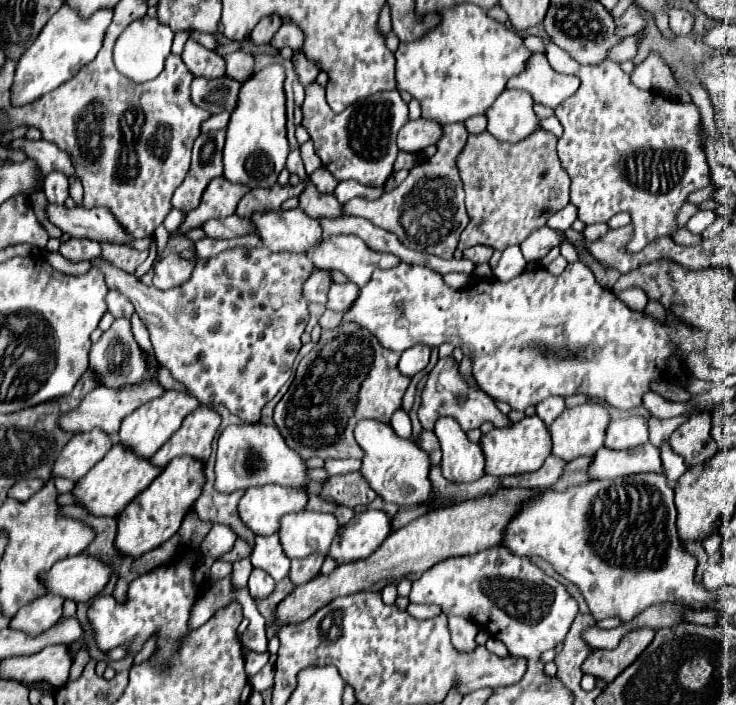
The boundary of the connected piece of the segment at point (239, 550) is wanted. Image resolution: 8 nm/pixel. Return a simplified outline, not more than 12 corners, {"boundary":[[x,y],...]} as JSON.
{"boundary":[[238,537],[231,551],[219,559],[235,562],[249,557],[251,547]]}

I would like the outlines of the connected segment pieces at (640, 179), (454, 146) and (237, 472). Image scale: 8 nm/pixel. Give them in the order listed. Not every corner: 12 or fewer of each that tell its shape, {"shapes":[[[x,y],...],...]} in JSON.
{"shapes":[[[579,65],[555,109],[571,203],[629,211],[633,253],[711,183],[699,107]],[[445,125],[437,153],[375,201],[343,213],[403,245],[451,259],[465,213],[457,157],[469,133]],[[229,425],[215,489],[307,485],[275,425]]]}

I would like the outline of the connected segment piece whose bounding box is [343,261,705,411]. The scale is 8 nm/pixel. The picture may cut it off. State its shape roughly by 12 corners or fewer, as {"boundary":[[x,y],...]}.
{"boundary":[[377,269],[343,321],[399,353],[449,341],[525,411],[641,403],[675,347],[705,345],[597,283],[447,287]]}

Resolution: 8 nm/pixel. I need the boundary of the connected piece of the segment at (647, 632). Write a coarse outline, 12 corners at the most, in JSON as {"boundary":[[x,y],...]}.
{"boundary":[[655,629],[627,633],[607,651],[595,649],[583,673],[613,681],[653,641]]}

